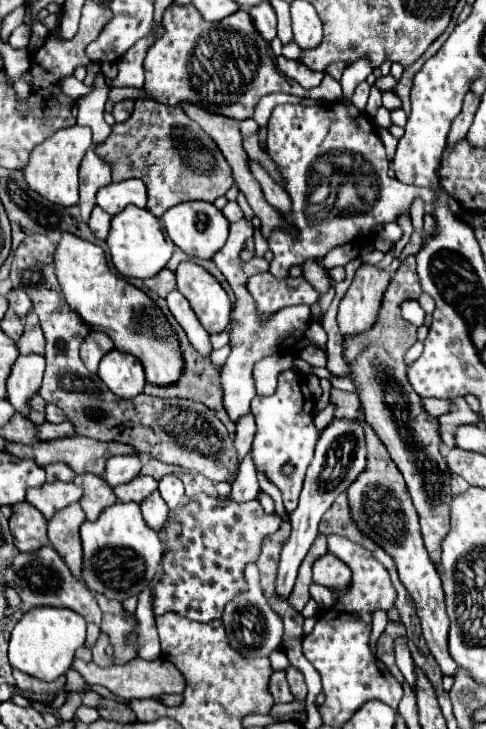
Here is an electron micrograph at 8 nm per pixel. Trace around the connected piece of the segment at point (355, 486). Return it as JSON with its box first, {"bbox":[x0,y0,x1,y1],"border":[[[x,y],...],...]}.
{"bbox":[348,412,458,676],"border":[[[358,412],[356,420],[364,428],[364,438],[366,438],[366,470],[352,482],[348,488],[348,502],[352,504],[352,518],[360,526],[360,530],[376,540],[396,562],[400,580],[404,588],[410,592],[416,604],[416,612],[422,622],[422,634],[426,638],[430,654],[436,658],[442,676],[454,676],[458,670],[458,664],[452,660],[448,652],[448,614],[444,608],[444,592],[442,592],[442,582],[440,576],[428,558],[428,552],[422,542],[420,534],[420,524],[418,524],[418,514],[412,506],[410,494],[406,490],[404,478],[400,470],[396,468],[394,460],[390,458],[386,446],[382,440],[372,432],[372,426],[366,424],[364,414]]]}

